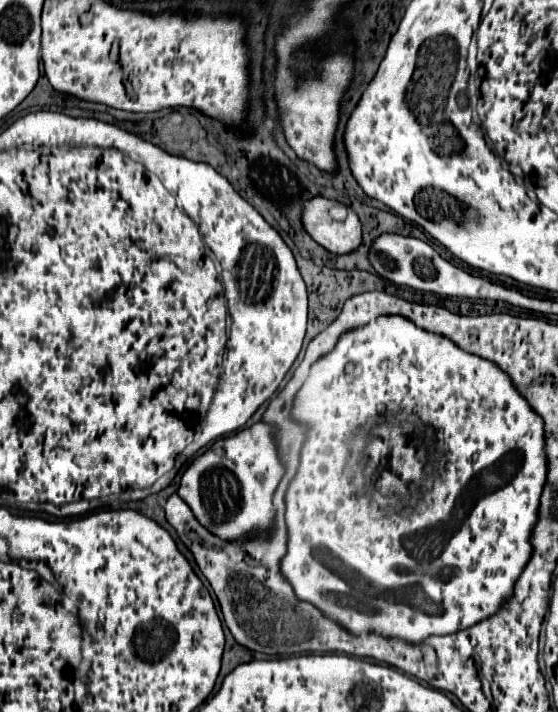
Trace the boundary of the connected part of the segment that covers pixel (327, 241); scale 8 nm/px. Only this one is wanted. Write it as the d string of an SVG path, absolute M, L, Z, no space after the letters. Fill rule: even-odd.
M323 196L305 202L303 226L309 236L331 254L349 254L361 246L361 222L353 210L349 210L345 222L333 220L329 208L335 204L335 200Z

